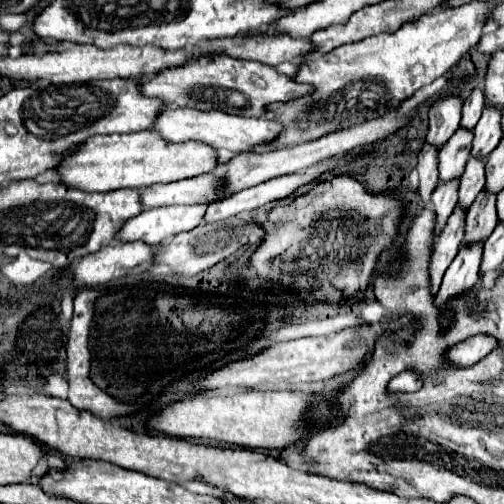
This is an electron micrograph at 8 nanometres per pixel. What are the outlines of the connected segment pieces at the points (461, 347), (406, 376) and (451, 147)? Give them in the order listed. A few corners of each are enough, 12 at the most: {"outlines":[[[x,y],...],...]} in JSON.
{"outlines":[[[475,335],[451,347],[453,365],[471,367],[497,347],[497,339]],[[403,371],[389,381],[389,391],[409,393],[421,389],[421,377]],[[467,129],[439,153],[439,183],[461,179],[473,133]]]}

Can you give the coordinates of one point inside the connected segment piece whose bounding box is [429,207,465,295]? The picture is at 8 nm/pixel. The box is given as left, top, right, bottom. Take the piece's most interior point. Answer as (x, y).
(448, 244)

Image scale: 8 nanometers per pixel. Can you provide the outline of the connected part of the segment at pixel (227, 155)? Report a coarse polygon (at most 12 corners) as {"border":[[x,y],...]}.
{"border":[[167,107],[153,127],[163,139],[201,141],[219,161],[269,145],[271,117]]}

